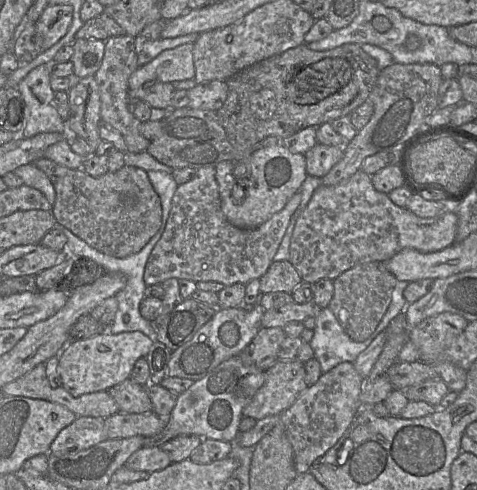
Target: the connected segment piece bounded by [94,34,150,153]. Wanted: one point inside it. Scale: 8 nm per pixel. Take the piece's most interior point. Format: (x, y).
(120, 60)

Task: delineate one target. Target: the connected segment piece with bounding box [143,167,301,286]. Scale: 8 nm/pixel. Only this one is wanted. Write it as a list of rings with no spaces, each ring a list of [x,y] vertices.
[[[203,167],[196,171],[189,182],[178,185],[172,198],[171,210],[165,230],[153,248],[144,271],[146,286],[162,284],[165,280],[176,278],[196,282],[218,282],[225,286],[236,283],[248,284],[260,279],[274,261],[279,245],[289,225],[293,213],[300,204],[301,194],[295,193],[285,207],[275,213],[269,220],[251,230],[237,228],[225,218],[220,205],[219,188],[215,179],[215,168]]]

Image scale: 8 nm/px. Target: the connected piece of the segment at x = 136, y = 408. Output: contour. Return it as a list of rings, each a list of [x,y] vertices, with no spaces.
[[[131,378],[111,387],[108,390],[123,413],[153,412],[153,405],[146,387],[132,381]]]

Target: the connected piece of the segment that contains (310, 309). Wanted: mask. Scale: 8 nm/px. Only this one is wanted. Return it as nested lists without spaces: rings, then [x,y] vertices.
[[[313,301],[308,303],[290,303],[279,308],[266,310],[262,319],[261,327],[280,327],[292,321],[303,322],[309,317],[316,318],[322,308]]]

